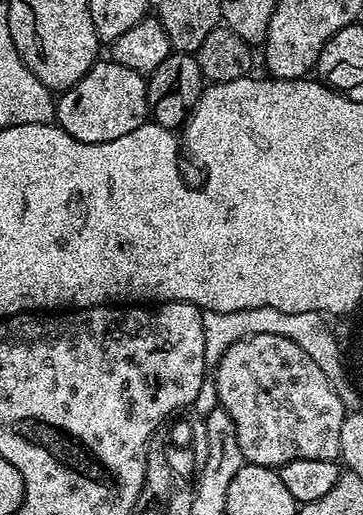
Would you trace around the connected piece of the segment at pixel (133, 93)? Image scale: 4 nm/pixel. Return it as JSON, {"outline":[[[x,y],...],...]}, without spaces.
{"outline":[[[111,59],[97,60],[90,71],[78,79],[78,83],[55,98],[55,103],[55,124],[82,143],[106,143],[110,139],[130,135],[130,131],[145,124],[150,117],[145,74],[130,71],[130,67],[122,67],[122,63]]]}

